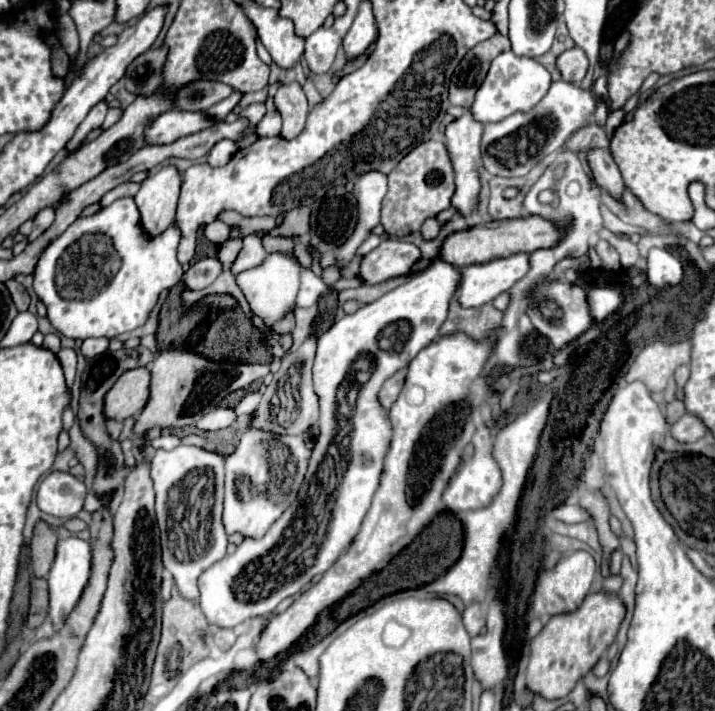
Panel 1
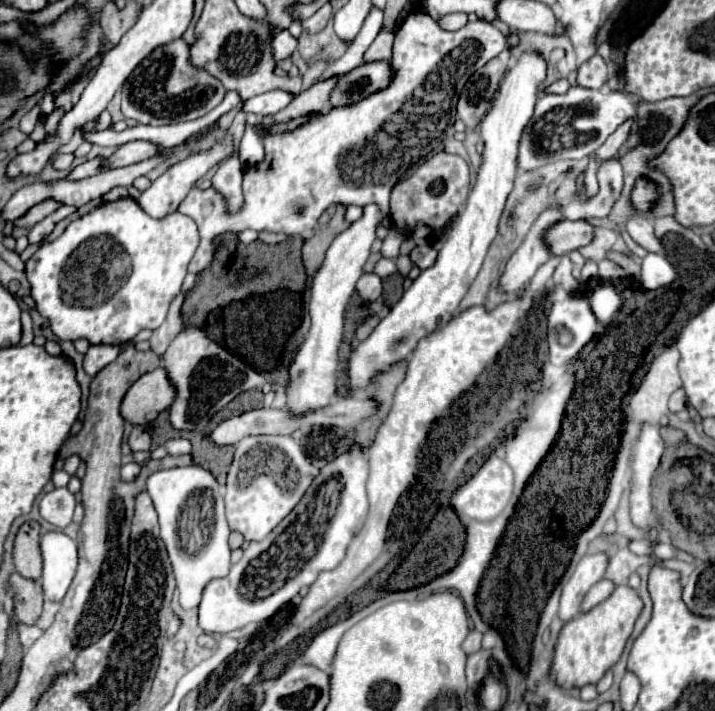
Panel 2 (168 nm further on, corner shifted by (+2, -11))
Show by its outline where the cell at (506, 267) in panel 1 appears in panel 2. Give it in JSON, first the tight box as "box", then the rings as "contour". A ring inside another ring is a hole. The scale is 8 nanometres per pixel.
{"box":[500,205,562,293],"contour":[[[558,205],[548,207],[544,213],[538,215],[538,219],[532,223],[526,239],[518,247],[518,251],[510,257],[506,271],[500,279],[500,289],[504,293],[516,293],[520,287],[524,287],[540,265],[544,265],[550,259],[550,247],[546,243],[546,233],[550,227],[560,223],[562,209]]]}

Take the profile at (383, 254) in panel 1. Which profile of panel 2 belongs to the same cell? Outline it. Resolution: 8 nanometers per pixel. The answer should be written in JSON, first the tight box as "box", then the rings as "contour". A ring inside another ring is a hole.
{"box":[374,259,396,277],"contour":[[[380,259],[374,267],[374,273],[380,277],[390,277],[392,273],[396,273],[396,261],[394,259]]]}

